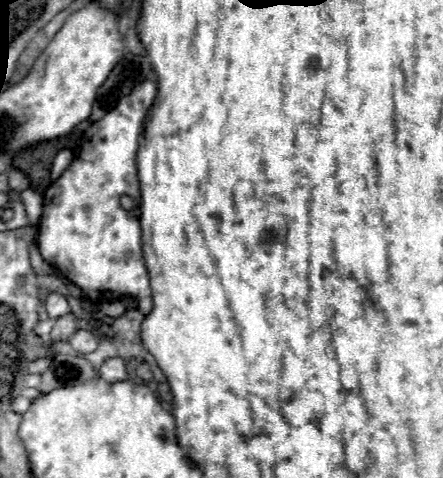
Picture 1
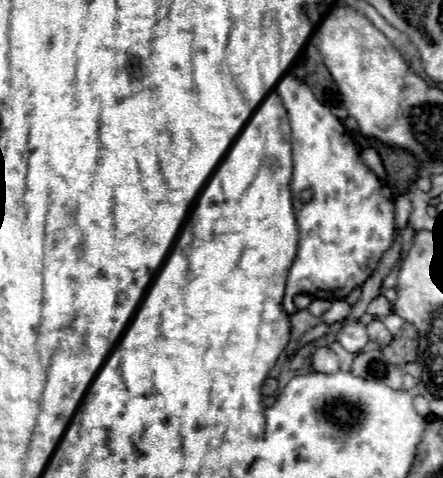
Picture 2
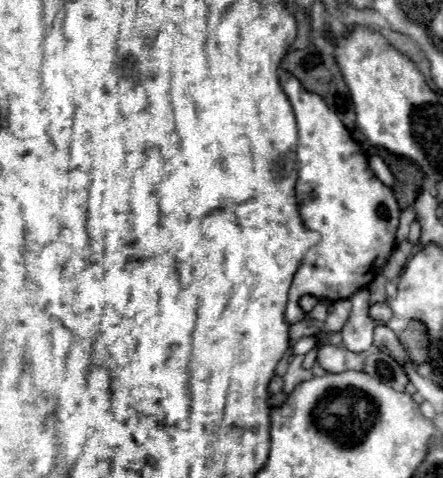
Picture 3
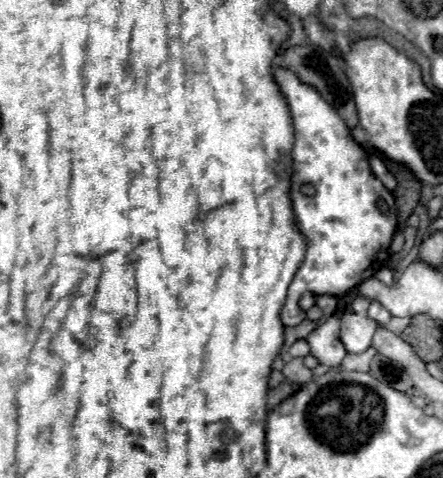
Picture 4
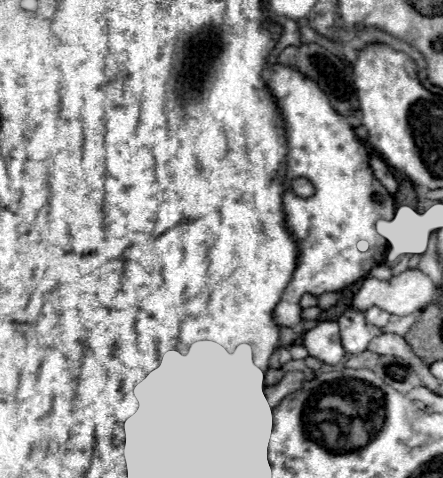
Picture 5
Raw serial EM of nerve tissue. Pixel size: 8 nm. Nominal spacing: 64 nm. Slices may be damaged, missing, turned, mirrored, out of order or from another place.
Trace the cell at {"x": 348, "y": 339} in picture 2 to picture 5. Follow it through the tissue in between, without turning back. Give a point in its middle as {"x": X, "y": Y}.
{"x": 356, "y": 335}

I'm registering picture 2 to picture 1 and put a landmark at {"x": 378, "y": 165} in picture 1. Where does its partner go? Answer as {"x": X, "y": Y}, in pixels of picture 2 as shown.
{"x": 68, "y": 168}

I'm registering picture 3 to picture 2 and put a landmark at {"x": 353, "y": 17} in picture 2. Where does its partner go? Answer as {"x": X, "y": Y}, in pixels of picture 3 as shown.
{"x": 362, "y": 23}

